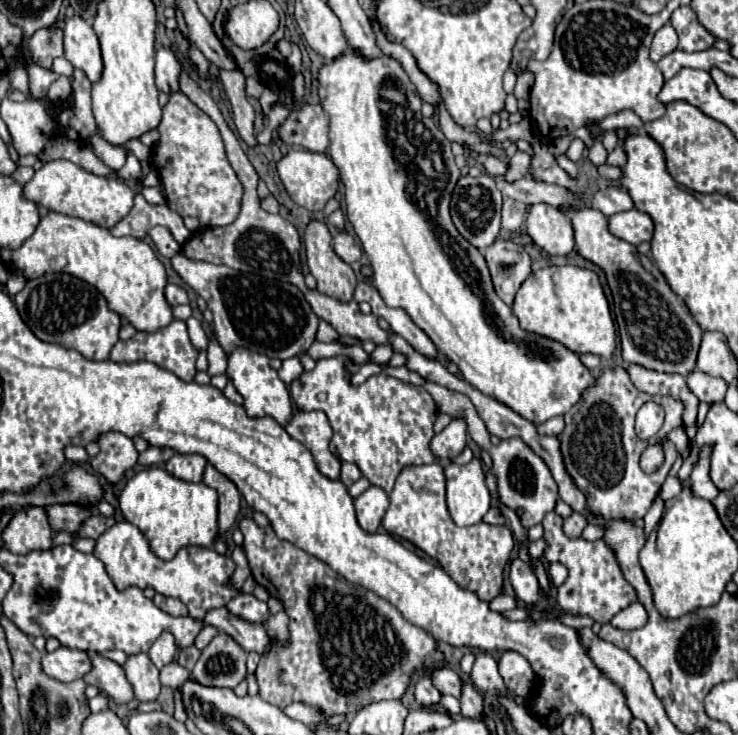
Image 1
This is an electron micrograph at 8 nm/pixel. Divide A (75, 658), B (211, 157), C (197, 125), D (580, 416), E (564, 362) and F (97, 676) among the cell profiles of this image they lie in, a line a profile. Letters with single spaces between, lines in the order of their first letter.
A
B C
D
E
F

